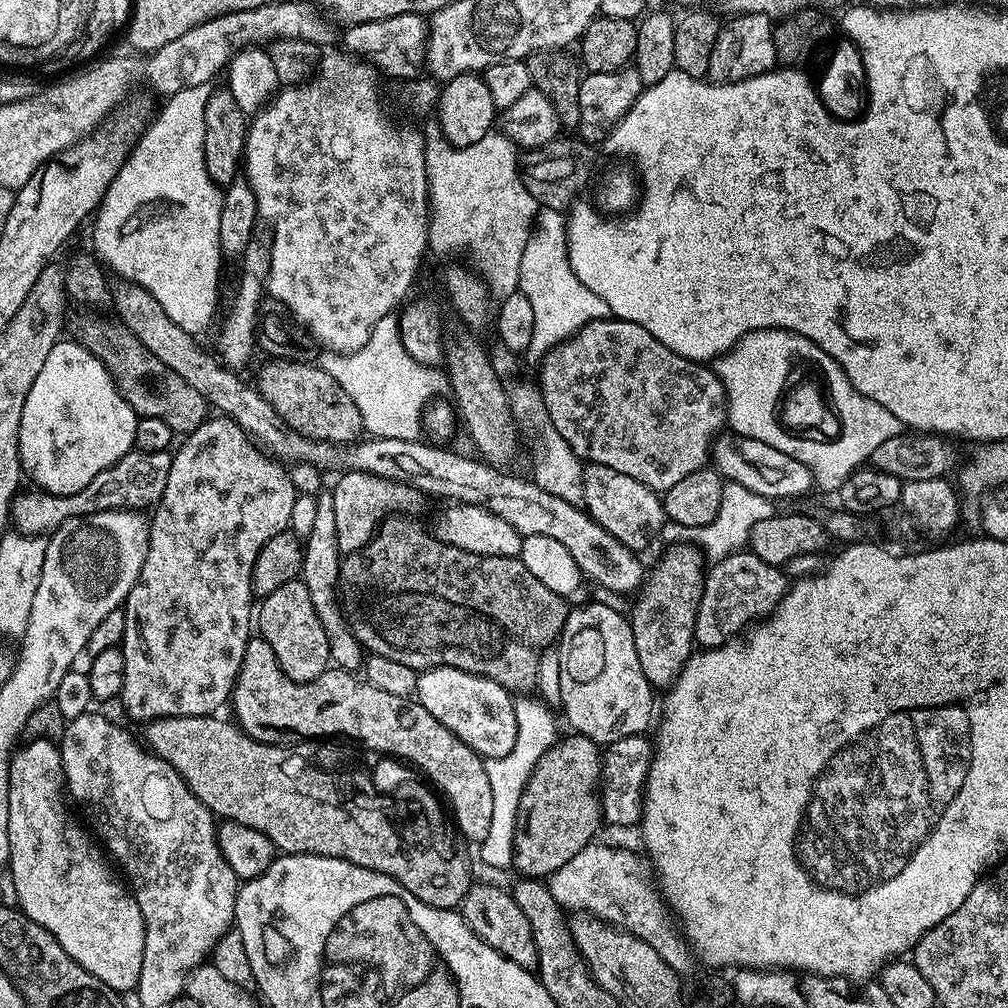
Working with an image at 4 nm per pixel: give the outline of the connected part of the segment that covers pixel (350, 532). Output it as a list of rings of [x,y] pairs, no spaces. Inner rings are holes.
[[[341,472],[335,477],[336,485],[330,488],[332,501],[334,502],[334,530],[338,538],[338,546],[341,553],[347,554],[358,551],[364,544],[368,543],[376,534],[385,518],[393,514],[408,514],[408,511],[416,504],[416,499],[422,496],[419,488],[402,480],[391,480],[390,478],[378,478],[369,472]]]

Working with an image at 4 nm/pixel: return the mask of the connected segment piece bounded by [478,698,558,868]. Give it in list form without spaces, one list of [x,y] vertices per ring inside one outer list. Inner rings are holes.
[[[528,698],[517,699],[514,704],[518,726],[514,748],[510,750],[510,754],[485,763],[486,774],[490,780],[490,794],[494,798],[494,814],[490,817],[490,834],[486,834],[486,838],[478,845],[478,852],[481,862],[489,864],[492,868],[509,867],[512,864],[512,843],[516,833],[516,815],[522,790],[542,754],[546,754],[558,739],[556,720],[552,717],[551,710],[540,700],[524,699]]]

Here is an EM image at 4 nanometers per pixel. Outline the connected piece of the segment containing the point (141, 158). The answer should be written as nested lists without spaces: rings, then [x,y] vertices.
[[[206,84],[202,86],[186,86],[163,101],[164,109],[157,114],[156,121],[148,129],[145,127],[139,133],[132,151],[128,153],[128,159],[124,161],[124,164],[118,170],[114,182],[110,182],[104,199],[95,213],[94,221],[96,220],[96,225],[92,228],[92,244],[96,247],[96,250],[94,249],[95,255],[109,269],[112,267],[120,275],[119,279],[121,281],[137,284],[139,288],[147,290],[159,302],[162,310],[166,310],[168,317],[178,327],[185,328],[187,332],[193,334],[200,334],[203,328],[211,326],[212,319],[216,316],[216,291],[220,288],[220,260],[222,261],[222,253],[220,239],[218,238],[218,226],[222,222],[222,202],[224,198],[221,185],[215,184],[210,178],[206,168],[206,158],[204,157],[204,135],[206,134],[206,118],[204,115],[206,114],[206,102],[212,97],[212,94],[213,89]]]

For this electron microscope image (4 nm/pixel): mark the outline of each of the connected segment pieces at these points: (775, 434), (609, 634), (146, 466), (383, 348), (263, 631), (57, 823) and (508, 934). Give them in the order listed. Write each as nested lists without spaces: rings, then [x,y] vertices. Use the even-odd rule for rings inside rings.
[[[763,328],[757,332],[747,332],[729,352],[725,352],[723,356],[715,361],[714,371],[720,377],[720,381],[724,383],[727,427],[735,435],[752,438],[758,442],[766,442],[766,446],[774,446],[774,450],[782,450],[782,454],[790,454],[790,458],[801,460],[812,472],[815,487],[817,489],[821,488],[824,492],[835,493],[842,486],[842,482],[846,482],[849,474],[855,472],[857,468],[871,458],[874,450],[878,450],[878,446],[882,446],[882,442],[886,442],[886,438],[894,438],[901,435],[901,417],[899,415],[896,417],[892,408],[882,406],[878,402],[866,398],[863,392],[854,390],[854,386],[846,378],[842,366],[838,362],[834,362],[834,358],[830,358],[830,354],[826,354],[826,350],[822,350],[817,344],[810,342],[810,338],[806,338],[797,332],[788,332],[784,328]],[[808,354],[814,358],[816,364],[820,364],[820,368],[824,366],[824,370],[828,372],[832,396],[834,396],[836,408],[840,410],[840,416],[842,416],[844,430],[842,430],[842,438],[836,442],[836,446],[806,444],[804,438],[790,438],[790,436],[786,436],[782,432],[784,428],[780,428],[780,424],[774,422],[774,398],[776,398],[776,394],[778,394],[780,386],[782,386],[782,380],[784,380],[784,374],[786,374],[786,366],[792,360],[792,356],[808,356]]]
[[[597,602],[573,607],[560,631],[556,650],[560,704],[573,733],[607,746],[649,731],[654,689],[642,674],[642,666],[638,666],[632,625],[623,611]]]
[[[133,447],[131,452],[118,458],[118,462],[114,462],[112,468],[102,470],[102,474],[98,474],[98,478],[92,479],[90,486],[82,486],[82,490],[78,490],[78,494],[55,496],[39,490],[21,491],[12,497],[11,523],[14,525],[15,531],[23,535],[44,536],[53,533],[72,516],[86,516],[95,512],[124,509],[151,509],[162,498],[162,490],[166,490],[166,477],[170,474],[171,461],[171,451],[142,450]]]
[[[395,315],[382,318],[362,347],[325,357],[322,366],[326,374],[354,398],[354,406],[358,406],[358,414],[362,414],[364,432],[369,437],[421,439],[424,411],[434,396],[432,383],[436,376],[432,372],[435,371],[414,359],[406,346],[402,346],[400,325]]]
[[[303,579],[283,583],[271,596],[263,597],[261,604],[256,612],[256,628],[261,639],[274,650],[280,669],[292,681],[298,682],[312,681],[327,671],[331,663],[329,639]]]
[[[29,739],[27,743],[25,748],[17,747],[8,761],[8,871],[14,882],[17,905],[32,921],[50,930],[80,966],[112,991],[118,994],[133,991],[144,971],[145,922],[141,907],[131,891],[119,884],[97,839],[71,816],[59,747],[50,740]]]
[[[476,884],[469,887],[468,893],[464,895],[459,913],[464,921],[470,926],[472,933],[486,946],[498,950],[510,962],[518,966],[532,970],[538,962],[538,950],[534,946],[534,934],[530,930],[530,922],[522,910],[518,910],[518,904],[514,902],[511,891],[507,887],[499,888],[496,884]]]

